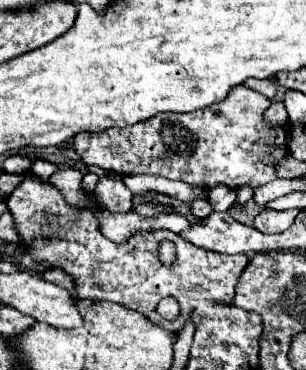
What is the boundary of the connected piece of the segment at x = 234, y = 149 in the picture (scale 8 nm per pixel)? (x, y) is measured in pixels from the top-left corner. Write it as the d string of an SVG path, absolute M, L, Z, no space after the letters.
M240 85L222 103L204 111L192 111L188 115L164 113L116 131L80 133L74 137L72 149L84 165L98 165L118 175L162 175L202 189L216 185L230 189L248 185L256 189L276 179L276 165L290 153L290 123L268 123L264 119L268 107L270 101L264 95Z

